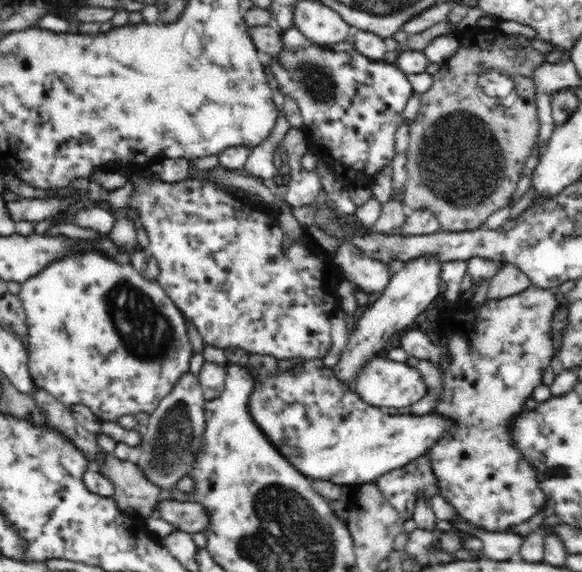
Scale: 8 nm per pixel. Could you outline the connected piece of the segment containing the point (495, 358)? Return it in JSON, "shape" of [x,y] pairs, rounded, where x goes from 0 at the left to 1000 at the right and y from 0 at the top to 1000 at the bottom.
{"shape":[[[918,497],[911,498],[905,507],[899,507],[893,514],[875,517],[873,521],[844,524],[837,523],[821,537],[809,538],[804,531],[808,524],[806,516],[799,519],[790,530],[792,537],[761,540],[754,552],[754,577],[758,587],[768,589],[768,614],[775,621],[775,629],[768,636],[768,645],[761,652],[763,680],[756,698],[749,703],[744,722],[761,726],[765,733],[771,733],[778,740],[778,752],[771,759],[765,759],[751,776],[741,780],[741,787],[730,794],[734,802],[741,806],[744,827],[747,827],[747,839],[754,848],[756,865],[768,874],[789,900],[802,909],[802,914],[837,930],[878,930],[880,921],[899,916],[916,904],[919,899],[930,895],[940,881],[940,869],[928,855],[924,829],[921,822],[909,811],[902,799],[885,783],[883,773],[876,764],[876,741],[880,734],[895,724],[895,719],[904,717],[902,699],[914,692],[916,680],[931,668],[931,654],[936,642],[943,642],[954,608],[950,596],[947,596],[947,561],[955,538],[955,507],[943,503],[928,503]]]}

